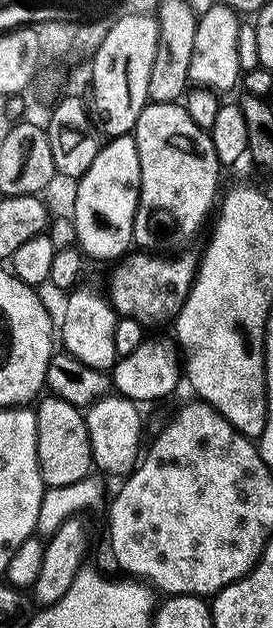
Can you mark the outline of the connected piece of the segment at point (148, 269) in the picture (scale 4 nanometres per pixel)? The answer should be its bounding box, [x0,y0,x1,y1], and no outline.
[109,251,199,327]

